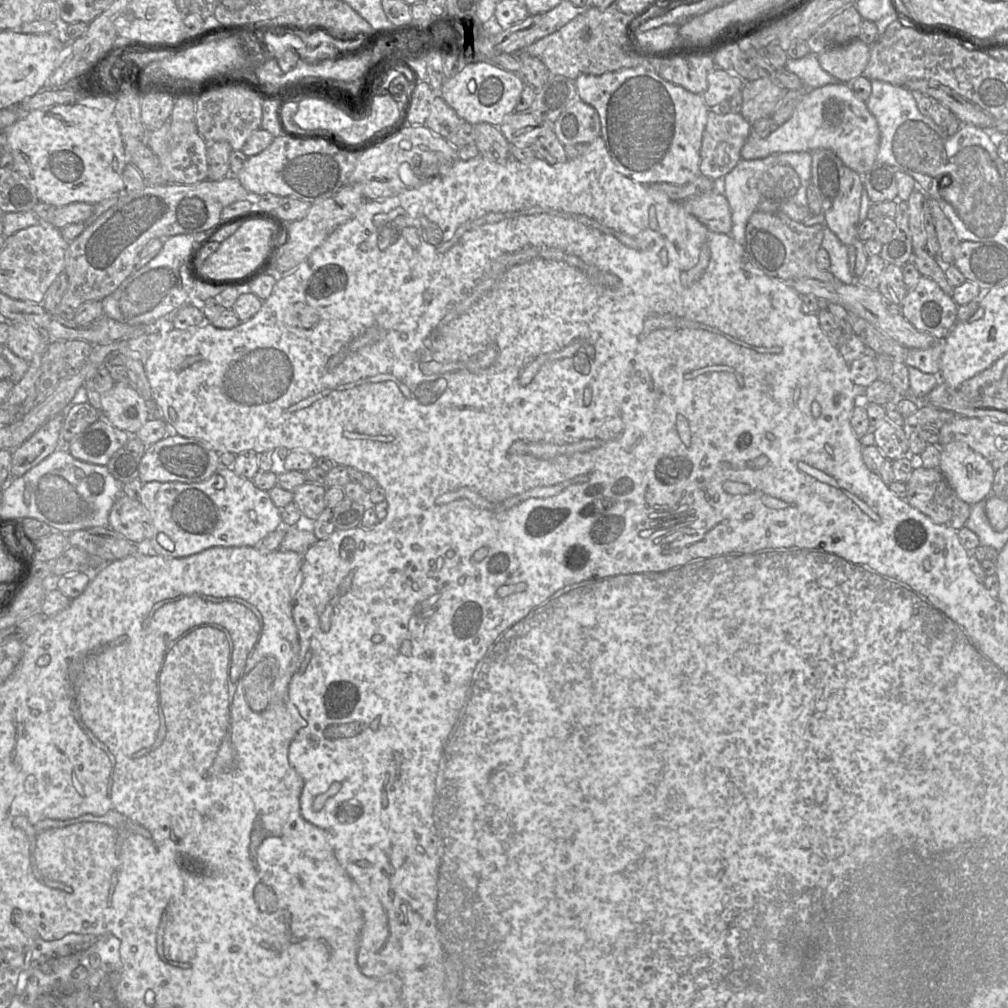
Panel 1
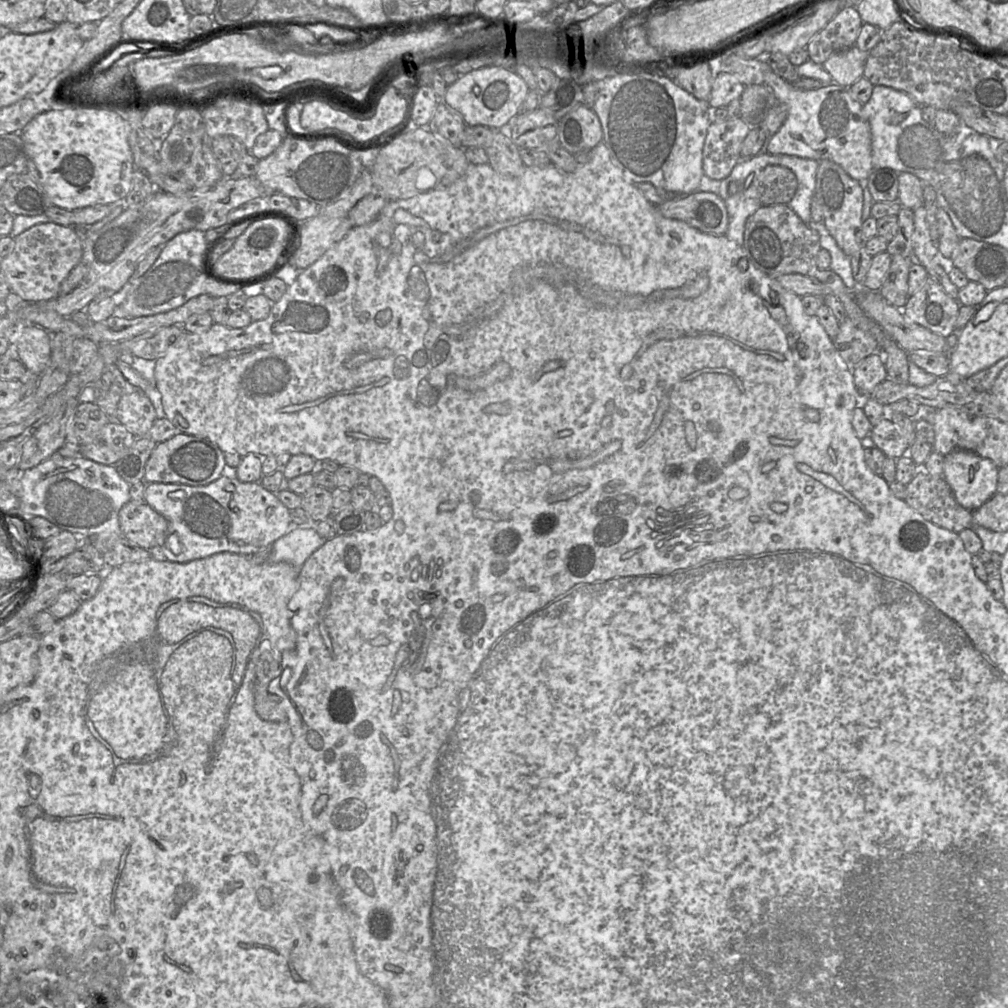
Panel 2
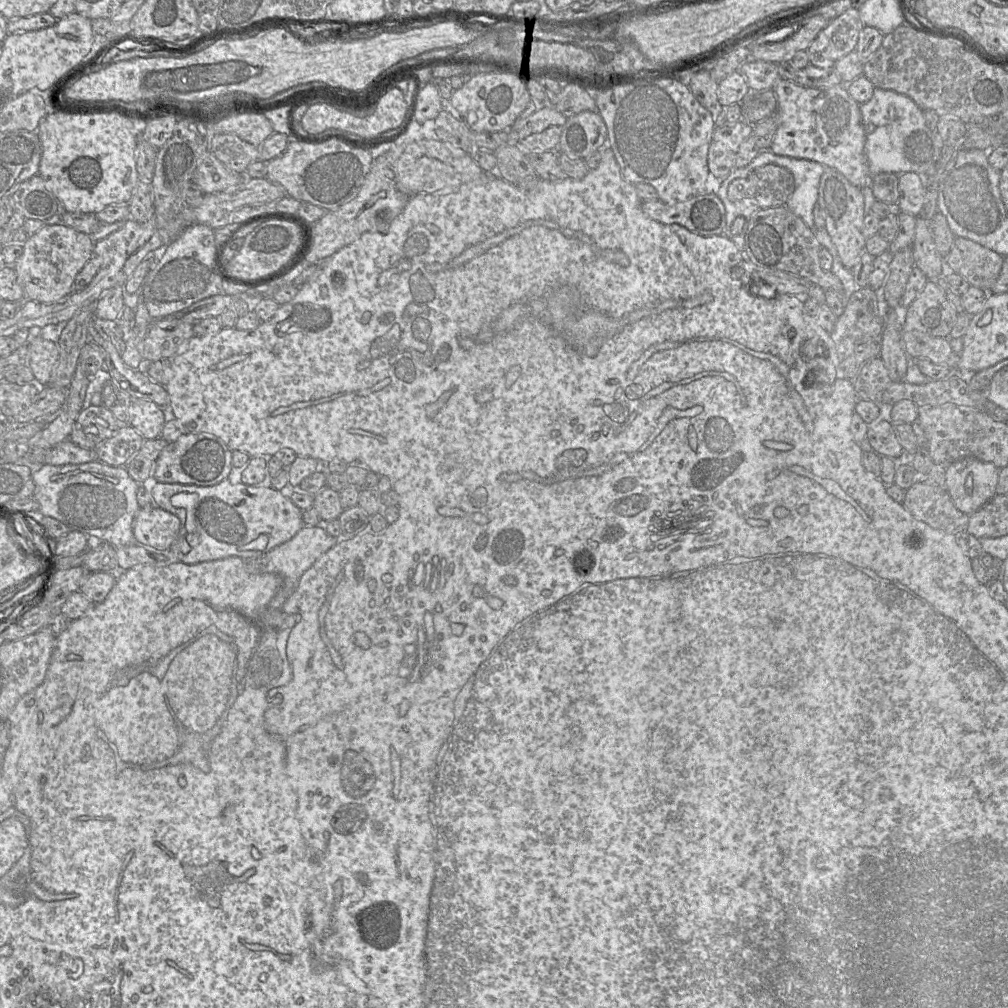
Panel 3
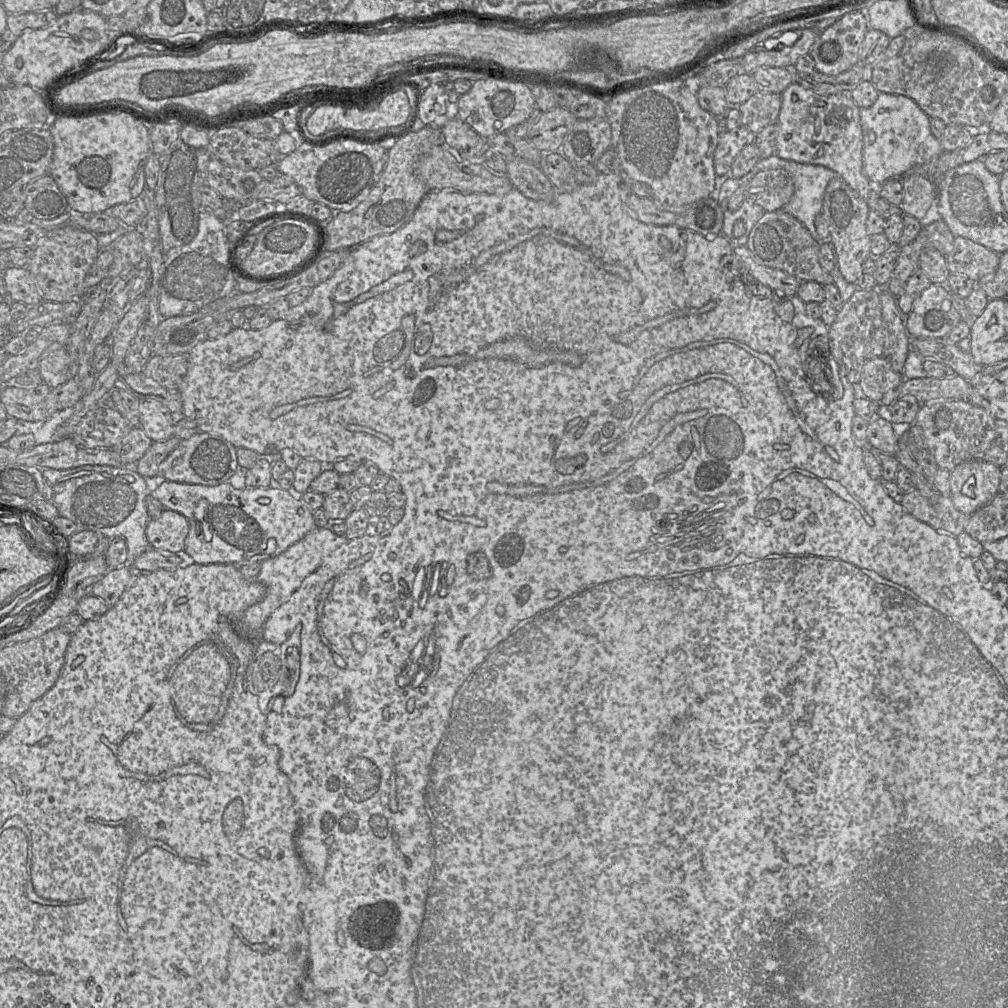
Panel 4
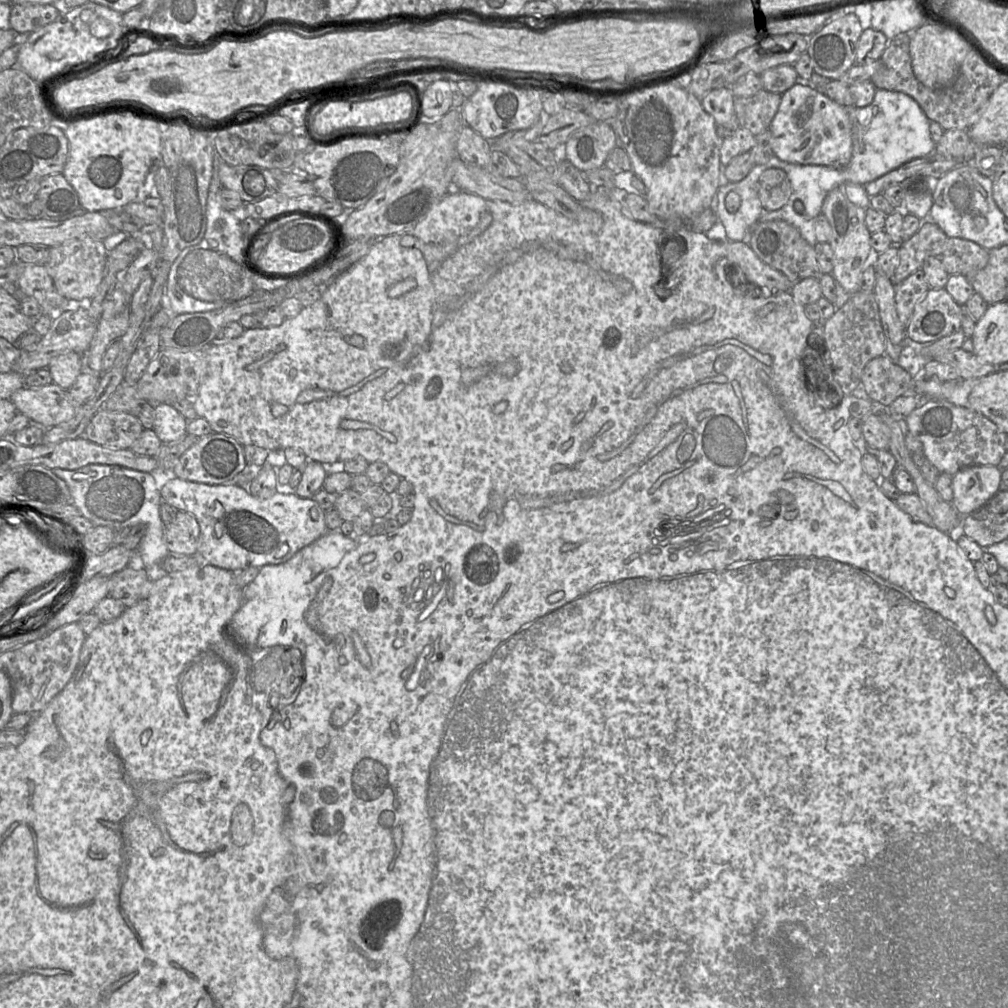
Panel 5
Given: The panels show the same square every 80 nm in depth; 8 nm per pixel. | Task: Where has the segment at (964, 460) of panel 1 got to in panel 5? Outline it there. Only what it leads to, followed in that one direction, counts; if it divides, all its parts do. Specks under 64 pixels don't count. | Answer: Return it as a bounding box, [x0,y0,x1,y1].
[952,465,1002,517]

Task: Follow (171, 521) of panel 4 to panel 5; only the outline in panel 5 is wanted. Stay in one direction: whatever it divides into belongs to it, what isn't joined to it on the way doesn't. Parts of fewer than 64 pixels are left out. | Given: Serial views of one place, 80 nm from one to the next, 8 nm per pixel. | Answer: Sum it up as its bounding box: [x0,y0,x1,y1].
[164,511,200,555]

